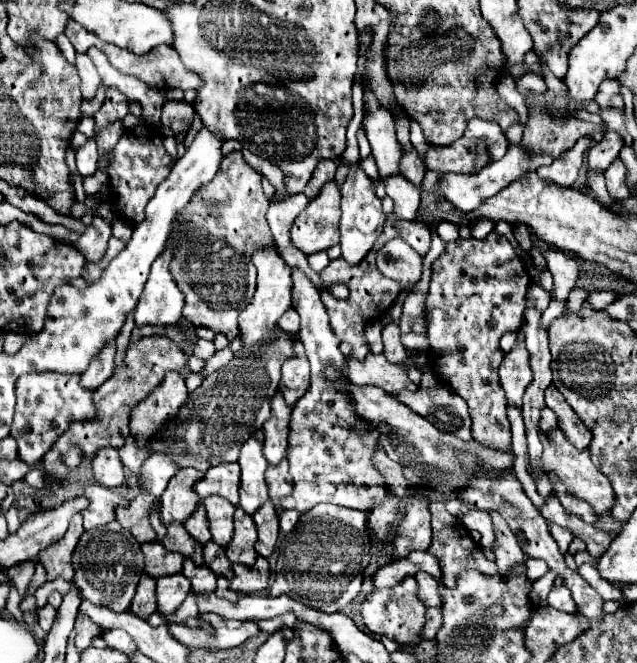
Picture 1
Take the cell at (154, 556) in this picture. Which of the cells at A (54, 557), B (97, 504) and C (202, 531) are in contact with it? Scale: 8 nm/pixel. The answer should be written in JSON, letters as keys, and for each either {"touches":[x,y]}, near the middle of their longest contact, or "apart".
{"A":"apart","B":"apart","C":"apart"}

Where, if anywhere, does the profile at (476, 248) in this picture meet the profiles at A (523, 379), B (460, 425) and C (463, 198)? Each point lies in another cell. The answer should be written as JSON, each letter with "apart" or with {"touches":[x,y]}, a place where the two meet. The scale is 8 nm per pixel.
{"A":{"touches":[500,383]},"B":{"touches":[466,404]},"C":"apart"}

